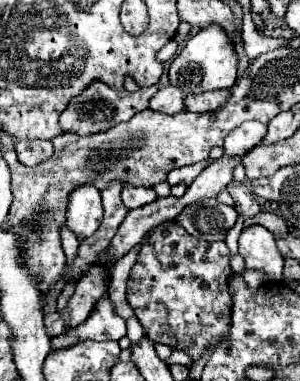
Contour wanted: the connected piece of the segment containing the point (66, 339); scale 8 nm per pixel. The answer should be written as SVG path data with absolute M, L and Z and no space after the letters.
M105 290L105 298L97 302L97 310L93 310L93 314L77 326L77 330L65 330L53 338L53 350L63 350L65 346L75 346L85 340L121 340L125 334L125 320L115 314L109 290Z

